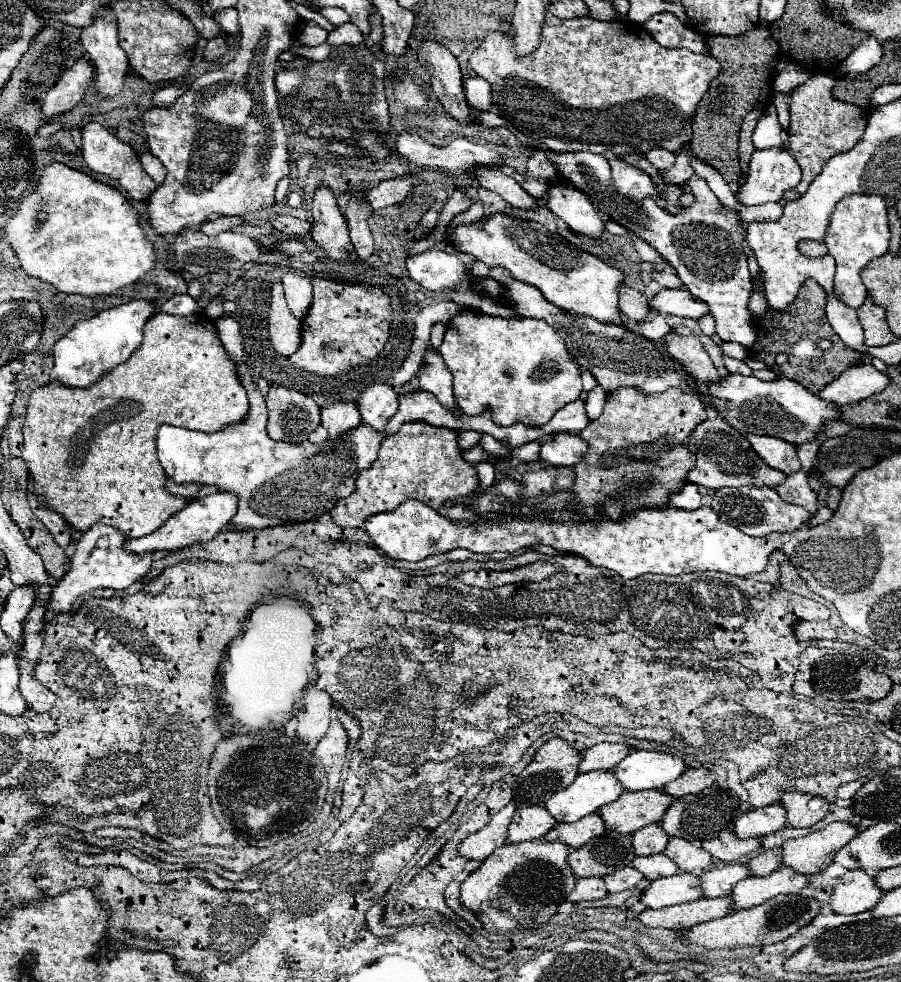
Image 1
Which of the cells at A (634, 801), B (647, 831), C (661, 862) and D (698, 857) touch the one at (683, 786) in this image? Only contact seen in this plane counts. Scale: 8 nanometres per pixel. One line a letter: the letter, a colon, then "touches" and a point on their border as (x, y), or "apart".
A: touches (668, 794)
B: apart
C: apart
D: apart

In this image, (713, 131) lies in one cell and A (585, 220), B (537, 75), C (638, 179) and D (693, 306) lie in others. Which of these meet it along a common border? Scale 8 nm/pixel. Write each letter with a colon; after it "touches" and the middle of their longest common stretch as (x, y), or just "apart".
A: apart
B: touches (704, 94)
C: apart
D: apart

